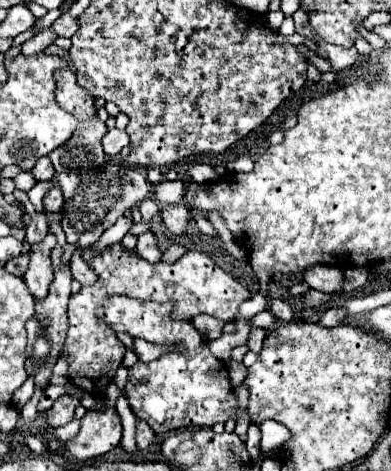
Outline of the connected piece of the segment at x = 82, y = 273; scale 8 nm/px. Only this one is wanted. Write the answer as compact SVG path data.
M73 251L71 255L71 273L73 273L73 279L77 279L81 285L91 285L97 281L95 271L89 269L89 265L79 257L79 251Z

